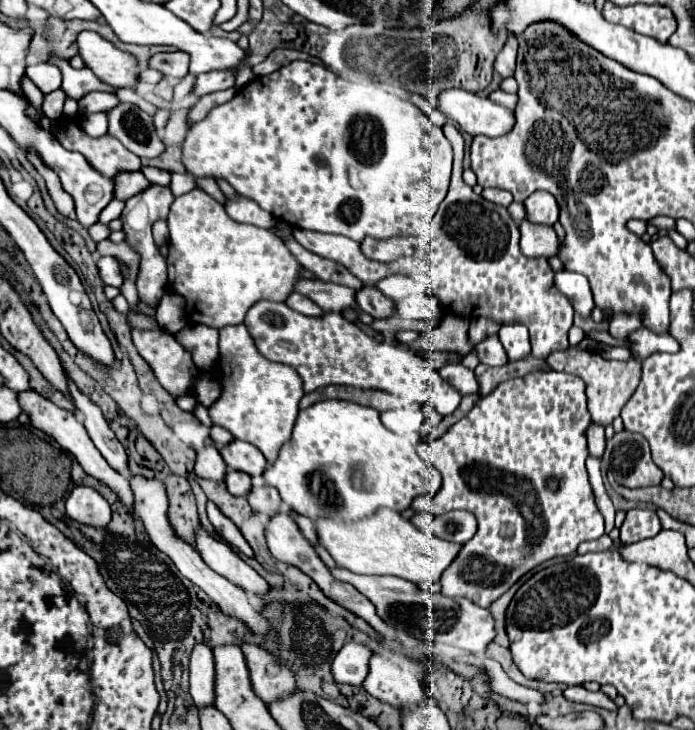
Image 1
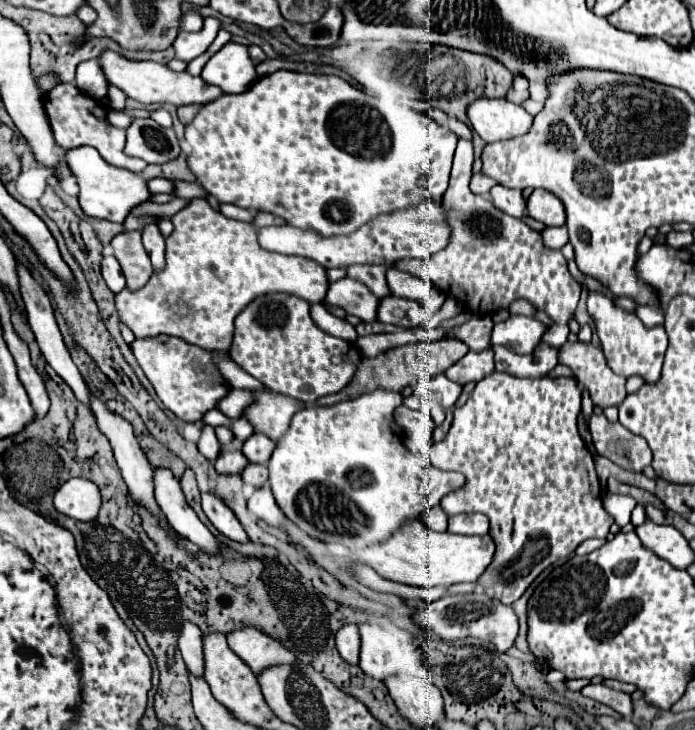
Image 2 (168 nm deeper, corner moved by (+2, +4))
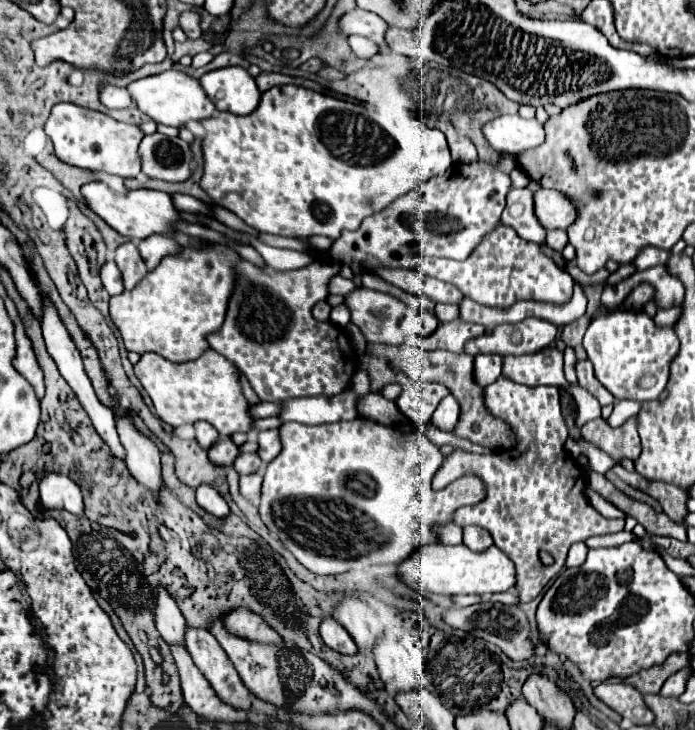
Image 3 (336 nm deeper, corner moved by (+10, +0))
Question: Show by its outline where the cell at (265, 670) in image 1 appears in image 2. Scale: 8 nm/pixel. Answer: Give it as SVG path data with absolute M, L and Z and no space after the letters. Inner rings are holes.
M243 626L239 630L229 632L227 642L229 642L229 648L237 656L241 656L255 674L265 666L273 666L279 662L285 662L285 664L295 662L295 656L289 648L285 648L277 638L265 634L255 626Z

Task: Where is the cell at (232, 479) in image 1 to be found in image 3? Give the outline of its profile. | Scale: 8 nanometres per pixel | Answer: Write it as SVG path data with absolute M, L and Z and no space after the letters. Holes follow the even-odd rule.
M223 438L223 440L219 440L217 444L211 446L211 450L209 450L209 460L211 460L213 464L217 464L217 466L231 466L231 464L235 462L237 454L239 454L237 446L235 446L229 438Z

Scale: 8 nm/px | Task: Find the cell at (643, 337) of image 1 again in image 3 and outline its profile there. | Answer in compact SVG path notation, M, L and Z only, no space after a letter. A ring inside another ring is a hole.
M613 312L591 320L583 346L587 358L595 366L597 380L619 400L629 398L637 402L655 400L665 390L669 378L669 362L679 350L679 340L673 328L655 326L653 318L643 312Z

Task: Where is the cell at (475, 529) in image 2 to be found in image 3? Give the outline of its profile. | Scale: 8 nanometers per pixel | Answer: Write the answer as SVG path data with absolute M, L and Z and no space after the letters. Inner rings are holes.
M465 526L463 528L463 544L469 546L471 550L485 550L493 544L491 536L479 528L479 526Z

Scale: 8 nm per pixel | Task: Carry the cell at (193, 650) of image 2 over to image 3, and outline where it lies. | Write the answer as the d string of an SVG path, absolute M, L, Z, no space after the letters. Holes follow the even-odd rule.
M161 590L157 596L157 608L155 608L155 624L161 634L161 638L169 646L185 646L185 618L181 616L181 610L177 608L175 600Z

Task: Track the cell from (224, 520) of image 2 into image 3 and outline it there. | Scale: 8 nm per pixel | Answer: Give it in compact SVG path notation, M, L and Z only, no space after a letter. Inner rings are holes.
M203 484L203 486L199 486L199 488L195 490L195 498L197 498L197 504L199 504L205 512L209 512L211 516L215 516L215 518L219 518L219 520L223 520L223 518L229 516L229 506L227 506L227 502L219 496L219 492L217 492L215 488Z

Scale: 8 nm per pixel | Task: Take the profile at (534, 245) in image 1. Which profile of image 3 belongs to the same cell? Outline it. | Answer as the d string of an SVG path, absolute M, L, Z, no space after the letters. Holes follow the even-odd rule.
M549 230L547 232L547 246L561 252L567 244L567 232L565 230Z

